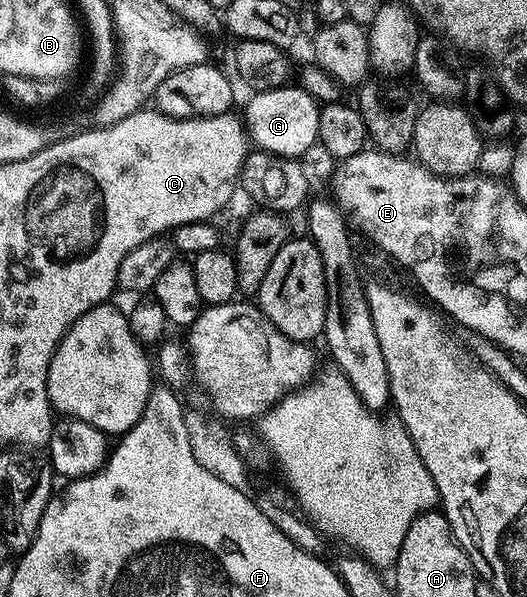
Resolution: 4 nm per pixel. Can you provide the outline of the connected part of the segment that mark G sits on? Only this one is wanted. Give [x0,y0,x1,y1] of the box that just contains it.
[242,84,321,159]

